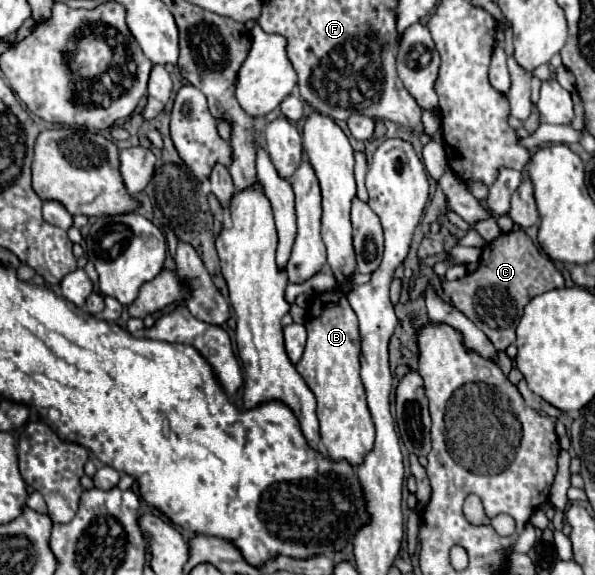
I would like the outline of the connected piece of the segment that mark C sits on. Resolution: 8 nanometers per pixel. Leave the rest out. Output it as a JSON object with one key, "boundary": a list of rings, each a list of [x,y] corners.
{"boundary":[[[519,230],[505,232],[487,244],[483,248],[479,268],[473,274],[467,274],[453,282],[443,280],[441,292],[453,308],[465,314],[479,330],[485,332],[493,346],[503,352],[509,344],[515,342],[515,326],[523,316],[525,304],[547,290],[563,286],[565,280],[549,256],[543,254],[523,230]]]}

